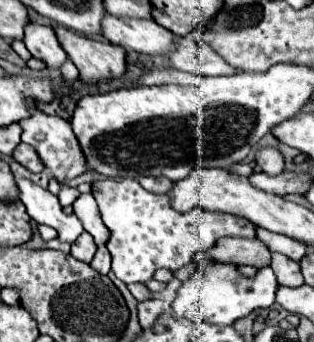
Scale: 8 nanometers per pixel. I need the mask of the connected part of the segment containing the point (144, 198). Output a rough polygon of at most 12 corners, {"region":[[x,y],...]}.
{"region":[[136,179],[94,183],[112,273],[176,271],[250,221],[196,207]]}

